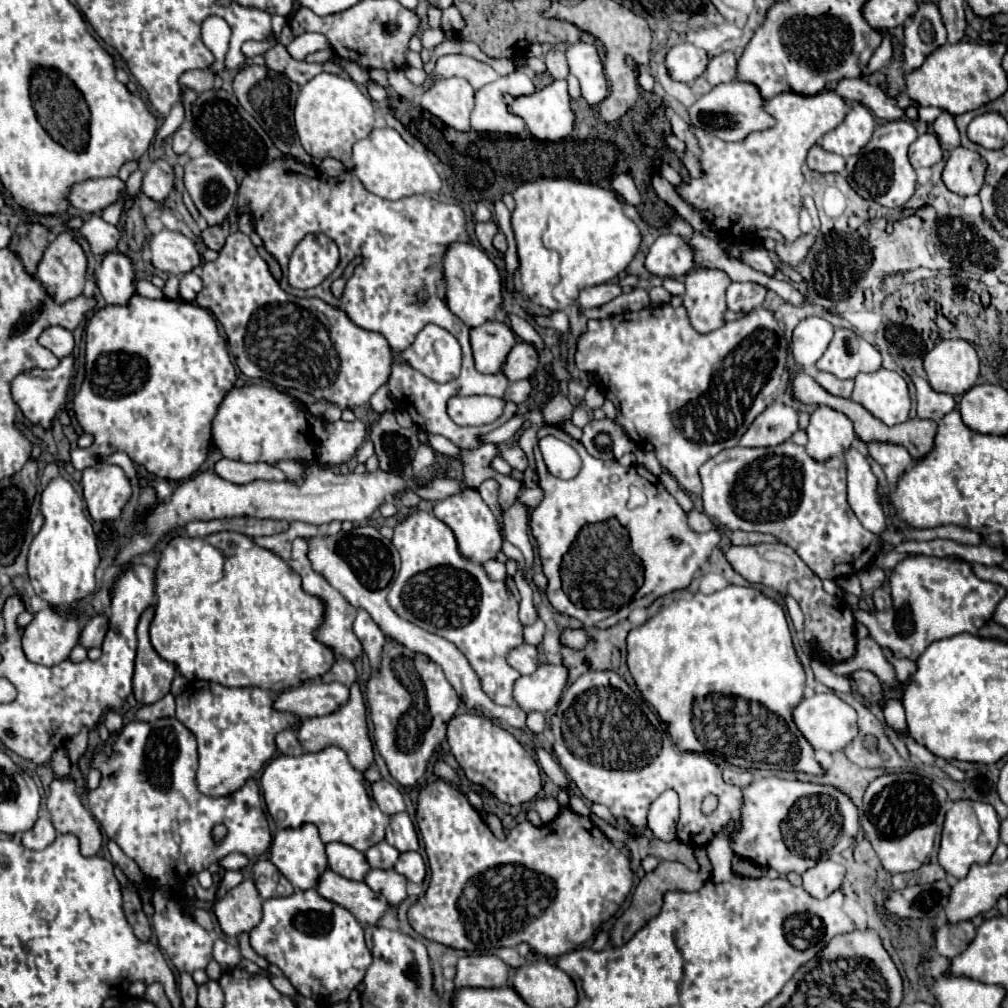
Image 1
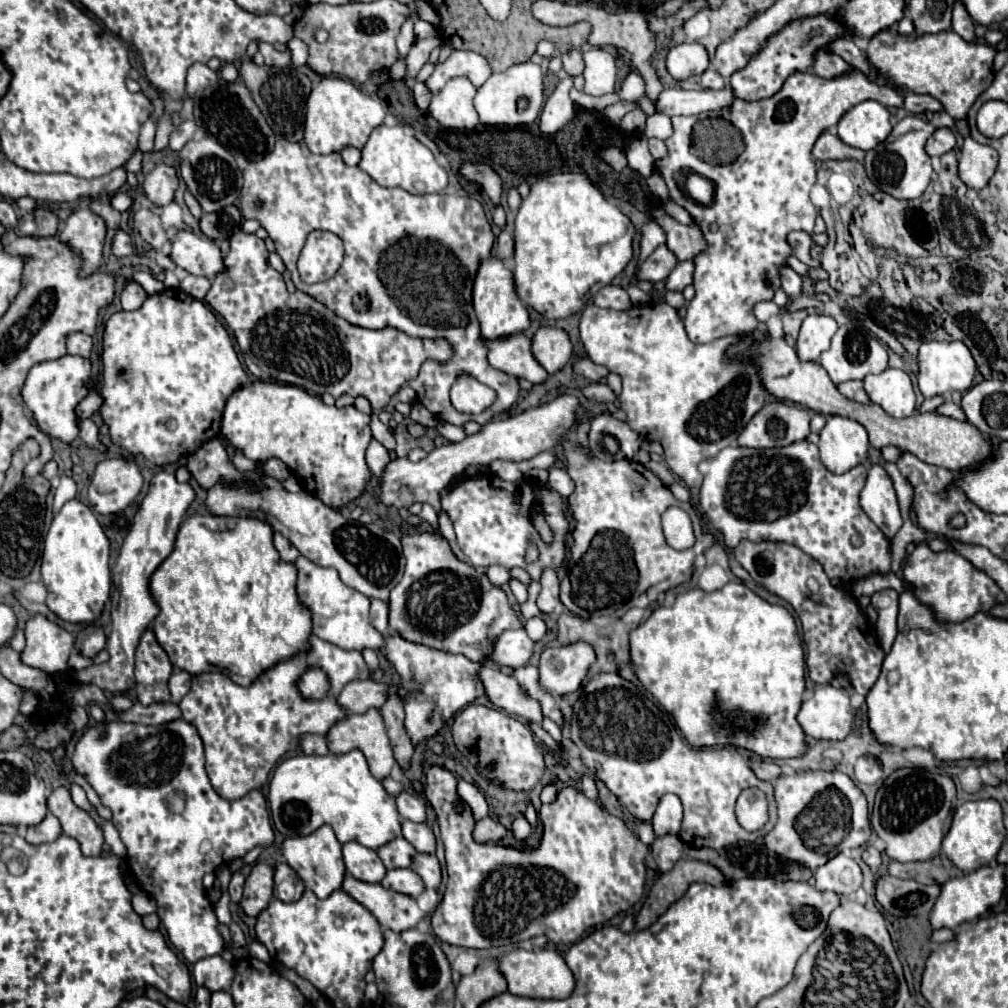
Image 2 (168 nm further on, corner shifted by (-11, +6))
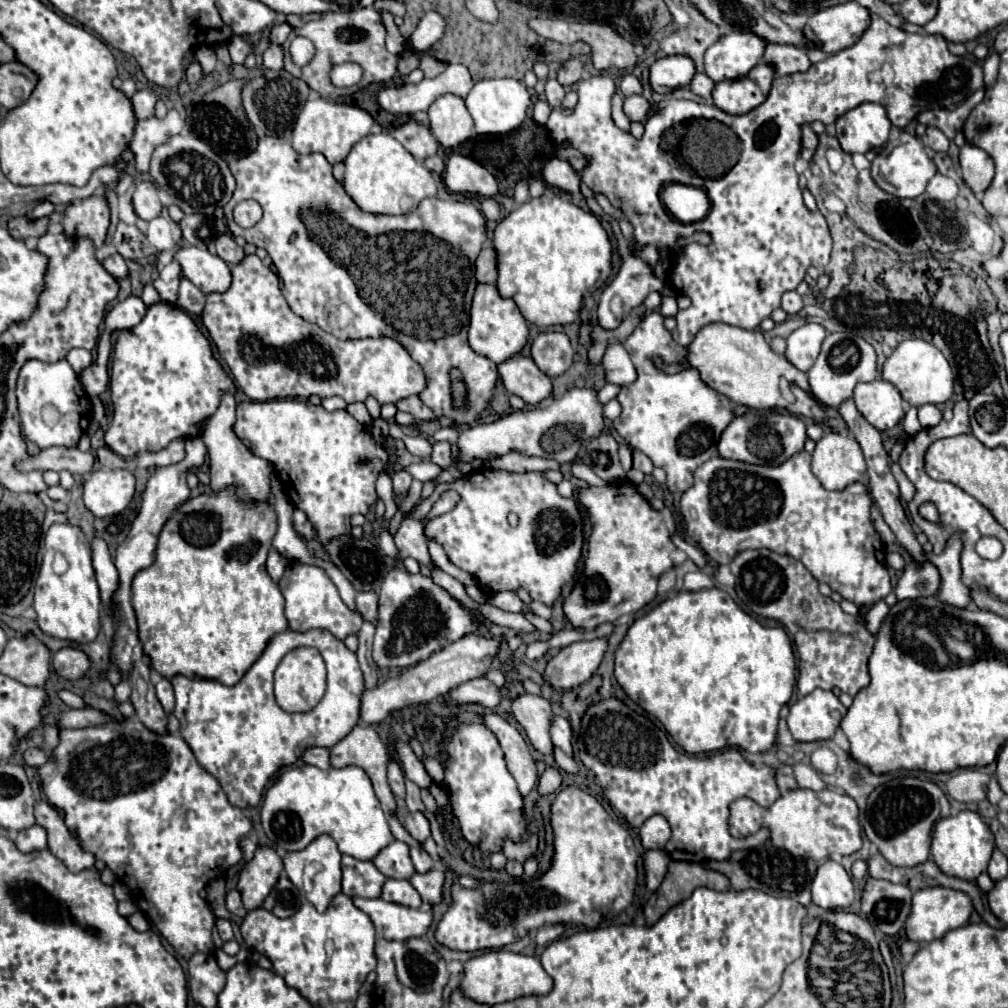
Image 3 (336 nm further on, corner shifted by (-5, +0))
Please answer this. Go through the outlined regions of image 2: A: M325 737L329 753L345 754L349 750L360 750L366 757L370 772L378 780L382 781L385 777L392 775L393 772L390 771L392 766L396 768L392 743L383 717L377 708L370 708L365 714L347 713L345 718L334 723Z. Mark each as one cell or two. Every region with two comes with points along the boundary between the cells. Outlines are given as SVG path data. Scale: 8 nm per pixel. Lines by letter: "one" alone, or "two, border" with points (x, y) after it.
A: one

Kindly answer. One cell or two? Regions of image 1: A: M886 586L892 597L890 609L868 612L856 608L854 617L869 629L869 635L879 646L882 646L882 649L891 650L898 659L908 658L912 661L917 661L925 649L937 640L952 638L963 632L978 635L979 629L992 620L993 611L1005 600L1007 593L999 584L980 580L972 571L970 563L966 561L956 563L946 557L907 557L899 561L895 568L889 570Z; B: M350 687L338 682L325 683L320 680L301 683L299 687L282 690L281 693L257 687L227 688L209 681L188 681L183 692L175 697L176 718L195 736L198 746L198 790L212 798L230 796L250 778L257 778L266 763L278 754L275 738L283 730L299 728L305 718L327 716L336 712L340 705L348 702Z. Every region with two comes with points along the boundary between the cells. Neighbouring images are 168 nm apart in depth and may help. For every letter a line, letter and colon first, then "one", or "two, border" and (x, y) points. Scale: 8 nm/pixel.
A: one
B: two, border (279, 693), (273, 702), (273, 706), (282, 711), (290, 711), (301, 719)

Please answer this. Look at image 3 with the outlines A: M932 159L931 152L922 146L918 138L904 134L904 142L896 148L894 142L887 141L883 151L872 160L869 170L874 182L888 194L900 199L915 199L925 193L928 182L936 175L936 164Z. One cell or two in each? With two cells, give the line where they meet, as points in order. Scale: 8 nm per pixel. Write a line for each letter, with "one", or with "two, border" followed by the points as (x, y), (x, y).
A: one

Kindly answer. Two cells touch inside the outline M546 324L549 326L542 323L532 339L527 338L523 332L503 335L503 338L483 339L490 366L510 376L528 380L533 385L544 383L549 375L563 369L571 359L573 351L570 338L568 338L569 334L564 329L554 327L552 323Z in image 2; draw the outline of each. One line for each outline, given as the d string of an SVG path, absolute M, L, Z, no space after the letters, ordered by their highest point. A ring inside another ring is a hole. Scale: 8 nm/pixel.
M542 323L541 327L533 335L531 339L531 352L536 362L542 366L542 369L546 370L549 375L553 375L567 365L569 359L571 359L573 348L570 338L568 338L569 334L564 329L554 327L552 323L546 324L549 324L549 326Z
M523 332L503 335L503 338L483 339L490 366L510 376L532 384L544 383L549 374L536 362L531 352L531 339Z

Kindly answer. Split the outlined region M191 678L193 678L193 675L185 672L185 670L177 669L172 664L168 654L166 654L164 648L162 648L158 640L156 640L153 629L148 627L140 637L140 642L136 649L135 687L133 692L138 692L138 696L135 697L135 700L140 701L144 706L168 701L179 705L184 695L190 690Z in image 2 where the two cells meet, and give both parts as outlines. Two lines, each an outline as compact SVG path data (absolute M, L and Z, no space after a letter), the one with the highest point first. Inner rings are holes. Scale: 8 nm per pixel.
M148 627L140 637L140 642L136 649L135 687L133 692L138 692L138 696L135 697L135 700L140 701L144 706L157 702L170 701L171 695L168 682L175 669L176 667L170 661L168 654L166 654L164 648L162 648L158 640L156 640L153 629Z
M177 668L175 669L168 682L168 688L171 695L170 701L179 705L179 702L182 701L184 695L187 694L187 692L190 690L191 678L193 678L193 675L185 672L185 670Z

